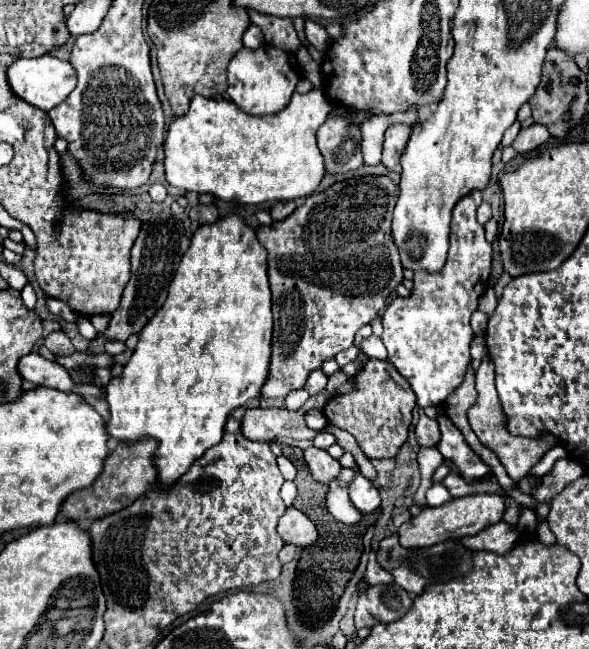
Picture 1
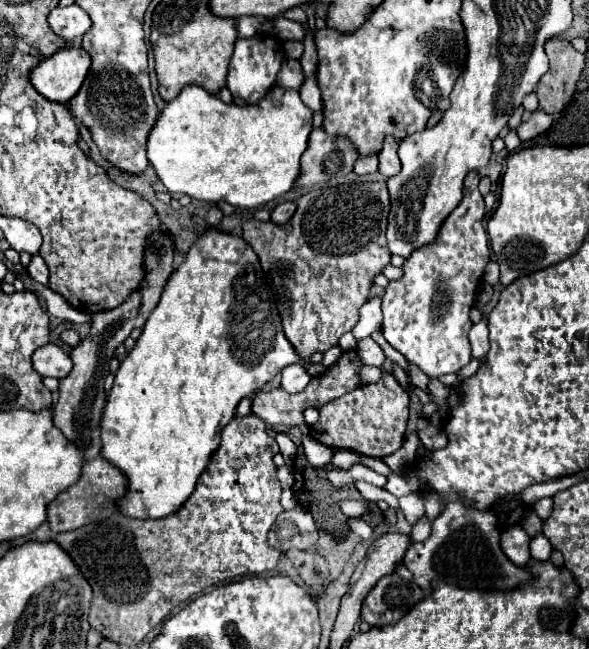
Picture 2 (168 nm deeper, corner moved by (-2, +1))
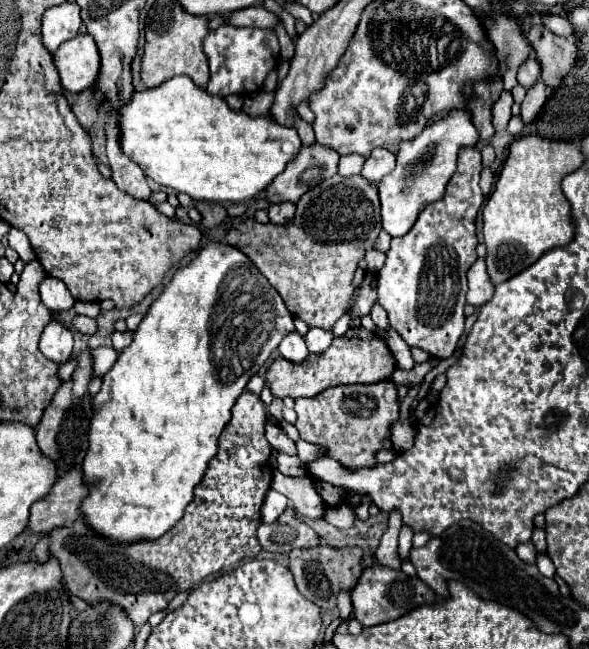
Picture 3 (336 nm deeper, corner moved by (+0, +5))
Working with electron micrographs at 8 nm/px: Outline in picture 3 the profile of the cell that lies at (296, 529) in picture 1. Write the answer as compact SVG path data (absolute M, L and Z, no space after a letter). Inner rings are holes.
M287 508L275 524L261 524L257 528L257 540L263 550L291 552L293 548L313 548L319 544L319 536L313 528L301 522L293 508Z

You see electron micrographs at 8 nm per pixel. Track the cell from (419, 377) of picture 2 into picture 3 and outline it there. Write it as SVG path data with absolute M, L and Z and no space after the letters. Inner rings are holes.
M375 302L375 304L373 304L373 308L371 308L371 320L373 320L377 326L381 326L381 328L387 328L387 326L389 326L387 312L381 308L381 304L379 304L379 302Z

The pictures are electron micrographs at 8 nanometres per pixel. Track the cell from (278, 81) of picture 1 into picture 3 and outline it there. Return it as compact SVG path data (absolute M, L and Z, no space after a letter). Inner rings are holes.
M219 26L209 32L203 40L203 52L209 60L211 78L207 84L207 92L215 96L229 94L249 94L263 86L267 74L277 68L279 60L279 42L273 30L265 28L237 28L237 26Z

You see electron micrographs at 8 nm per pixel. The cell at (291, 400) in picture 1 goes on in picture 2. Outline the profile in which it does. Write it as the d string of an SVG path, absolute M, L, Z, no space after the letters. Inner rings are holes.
M291 364L289 368L283 368L281 370L281 388L287 390L289 394L299 394L307 388L307 384L311 382L309 374L305 372L305 368L301 364Z

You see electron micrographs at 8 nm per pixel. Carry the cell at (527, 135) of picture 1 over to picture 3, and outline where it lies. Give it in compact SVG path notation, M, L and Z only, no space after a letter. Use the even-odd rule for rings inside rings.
M539 80L539 82L535 82L535 84L527 90L525 100L521 102L521 118L523 118L525 124L529 124L529 122L539 114L541 106L545 104L545 100L547 100L545 88L547 88L547 86L543 84L543 80Z

